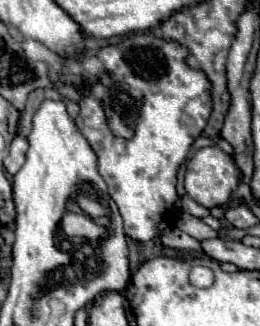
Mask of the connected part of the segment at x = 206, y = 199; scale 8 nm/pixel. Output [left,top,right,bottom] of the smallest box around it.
[186,147,240,207]

